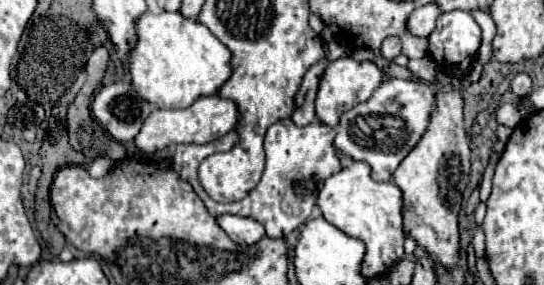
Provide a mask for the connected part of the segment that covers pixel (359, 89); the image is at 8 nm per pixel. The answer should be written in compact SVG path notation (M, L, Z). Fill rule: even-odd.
M340 57L336 61L330 61L320 77L316 93L316 117L320 119L320 123L336 127L340 113L346 113L348 109L366 101L380 83L382 83L382 71L372 61L354 61L352 57Z

